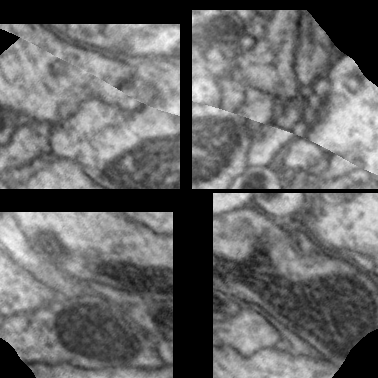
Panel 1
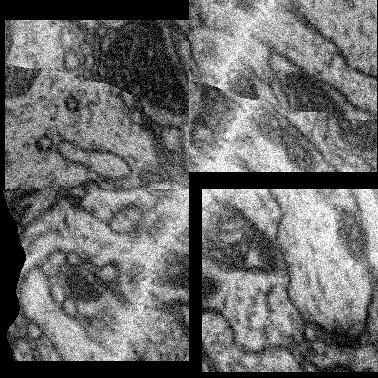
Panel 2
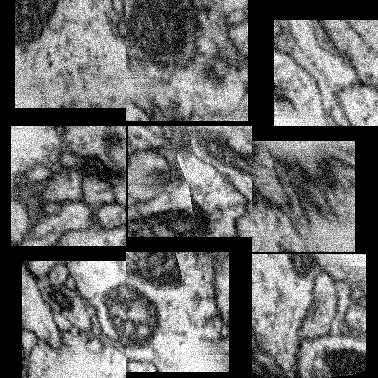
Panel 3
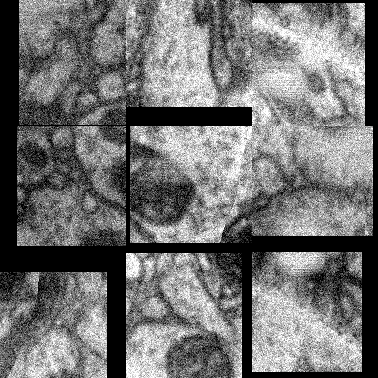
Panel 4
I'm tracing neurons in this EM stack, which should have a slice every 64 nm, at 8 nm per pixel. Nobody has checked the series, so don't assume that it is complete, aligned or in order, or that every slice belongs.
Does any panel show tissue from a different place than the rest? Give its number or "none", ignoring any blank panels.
none

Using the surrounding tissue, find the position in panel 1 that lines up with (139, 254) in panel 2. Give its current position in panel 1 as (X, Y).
(207, 84)

